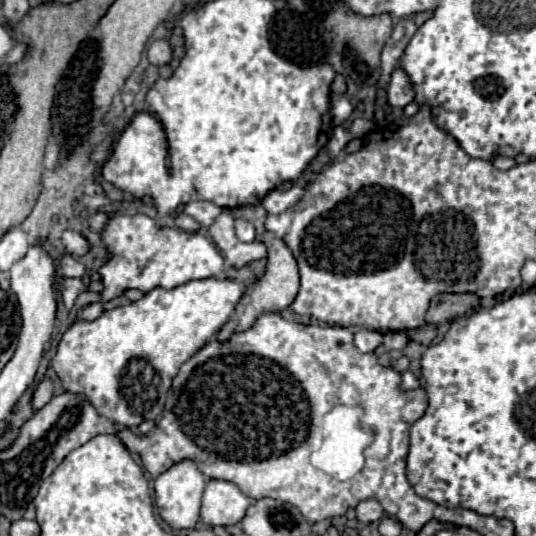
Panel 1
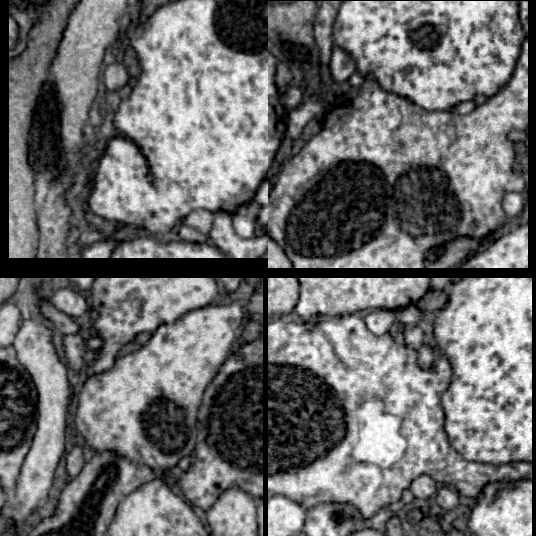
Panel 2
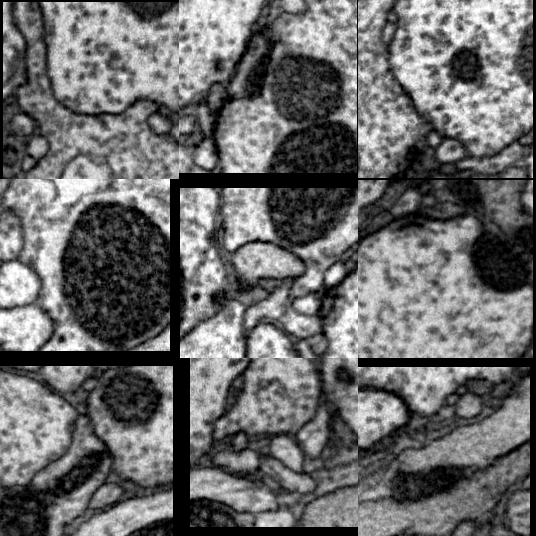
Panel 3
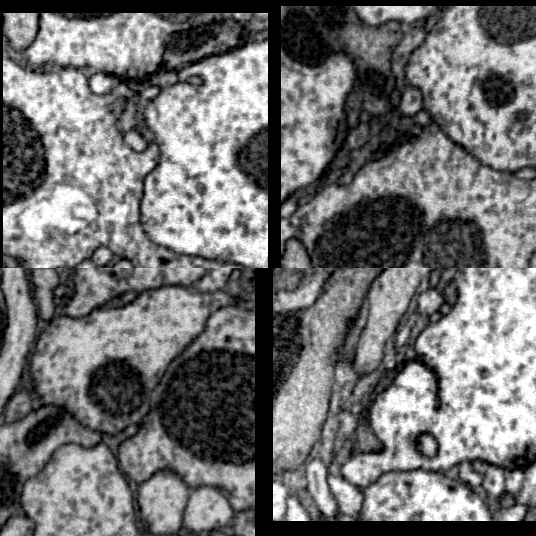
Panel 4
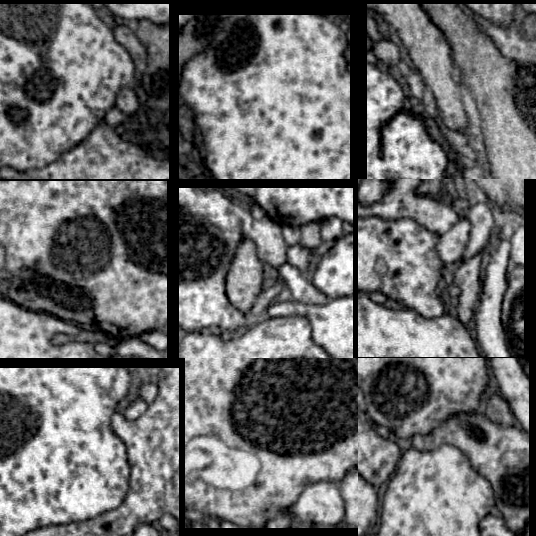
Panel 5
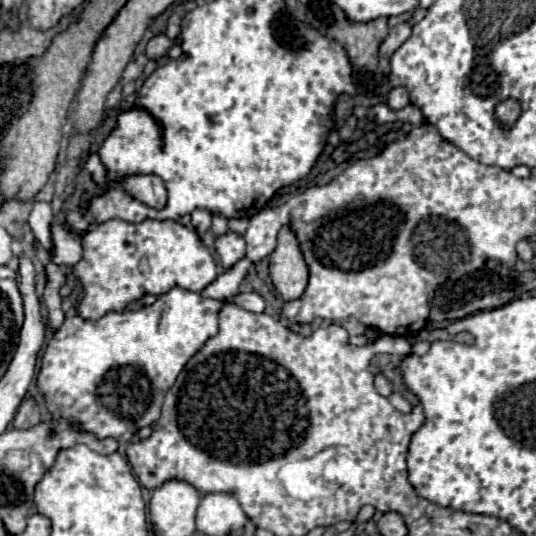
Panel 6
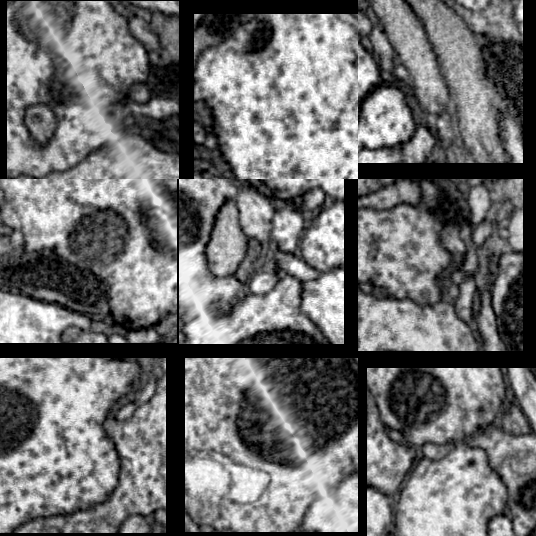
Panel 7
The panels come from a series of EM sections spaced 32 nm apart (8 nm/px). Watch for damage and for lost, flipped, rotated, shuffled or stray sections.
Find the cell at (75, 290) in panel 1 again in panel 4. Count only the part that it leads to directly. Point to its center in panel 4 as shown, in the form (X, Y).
(44, 278)

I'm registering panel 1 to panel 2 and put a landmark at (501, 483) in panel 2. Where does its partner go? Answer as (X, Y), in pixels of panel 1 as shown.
(445, 527)

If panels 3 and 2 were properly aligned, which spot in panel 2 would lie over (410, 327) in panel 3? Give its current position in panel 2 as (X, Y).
(194, 123)

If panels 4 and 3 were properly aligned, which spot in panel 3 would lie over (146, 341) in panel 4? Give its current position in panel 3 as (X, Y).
(195, 358)

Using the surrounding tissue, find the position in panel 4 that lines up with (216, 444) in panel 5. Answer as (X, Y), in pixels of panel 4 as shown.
(59, 198)

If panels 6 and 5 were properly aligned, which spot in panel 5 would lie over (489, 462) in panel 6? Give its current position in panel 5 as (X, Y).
(46, 472)

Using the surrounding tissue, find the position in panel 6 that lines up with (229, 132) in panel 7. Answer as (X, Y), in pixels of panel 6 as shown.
(316, 126)

